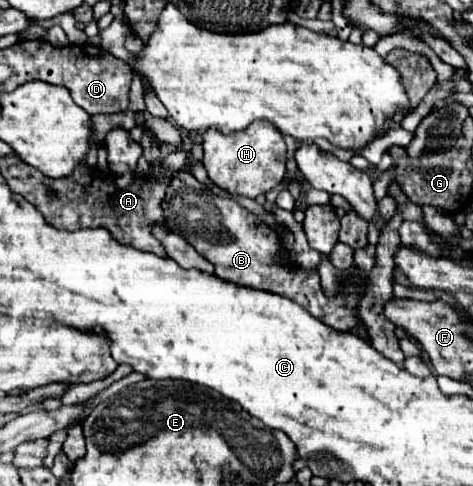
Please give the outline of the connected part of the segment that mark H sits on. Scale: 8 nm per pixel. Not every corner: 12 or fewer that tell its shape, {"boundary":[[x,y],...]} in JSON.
{"boundary":[[269,122],[205,130],[211,182],[255,198],[285,176],[287,146]]}

